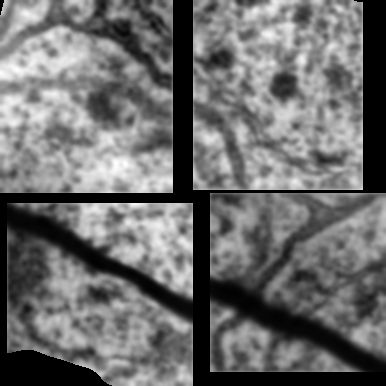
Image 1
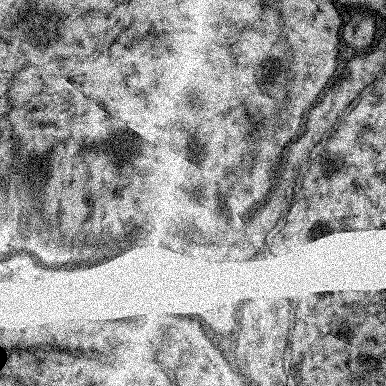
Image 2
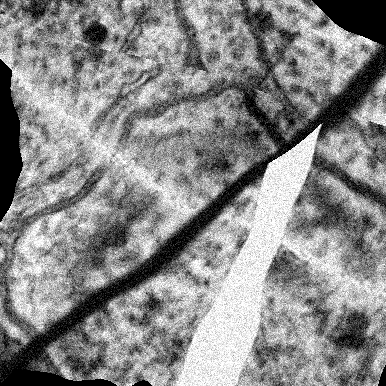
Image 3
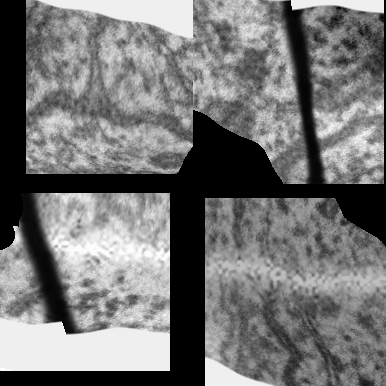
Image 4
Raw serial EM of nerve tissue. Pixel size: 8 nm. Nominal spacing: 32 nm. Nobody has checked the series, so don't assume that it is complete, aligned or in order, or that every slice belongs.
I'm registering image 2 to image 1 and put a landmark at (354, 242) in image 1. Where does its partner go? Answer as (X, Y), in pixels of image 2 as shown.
(209, 383)

